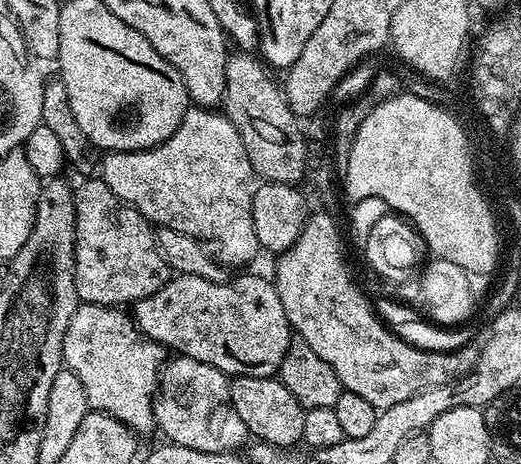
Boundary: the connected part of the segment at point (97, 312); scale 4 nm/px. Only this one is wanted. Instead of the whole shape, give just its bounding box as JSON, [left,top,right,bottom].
[63,304,166,434]

